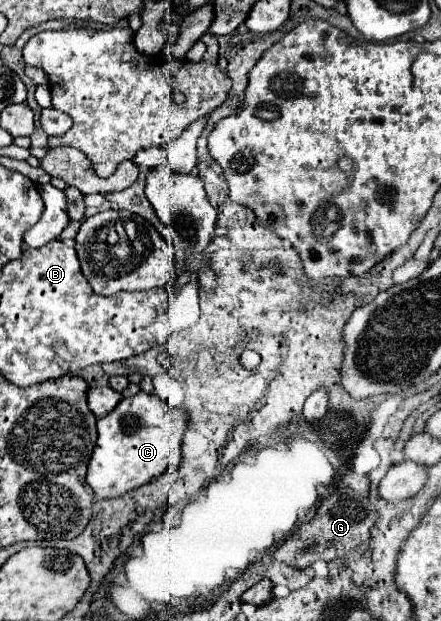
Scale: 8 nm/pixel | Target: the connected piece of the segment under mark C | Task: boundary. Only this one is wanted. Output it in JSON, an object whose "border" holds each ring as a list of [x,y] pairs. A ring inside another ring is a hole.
{"border":[[[144,391],[124,399],[112,413],[98,419],[98,441],[88,463],[86,483],[94,489],[96,499],[122,497],[154,479],[158,479],[168,469],[178,467],[180,463],[180,441],[186,431],[186,413],[184,409],[174,409],[168,403],[160,401],[156,395],[146,395]]]}

